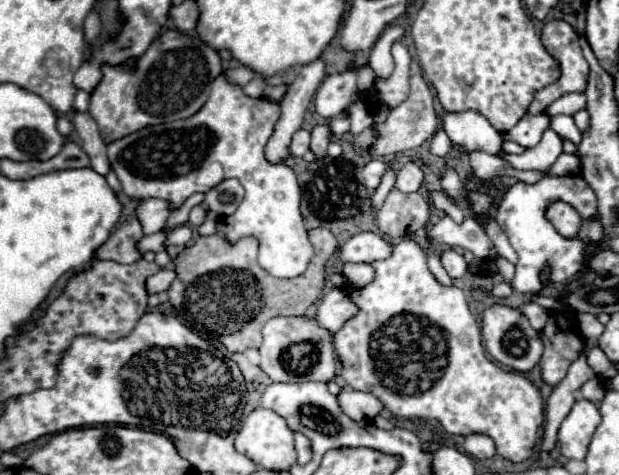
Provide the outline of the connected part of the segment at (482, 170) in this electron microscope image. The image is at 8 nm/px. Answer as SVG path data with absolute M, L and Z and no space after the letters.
M475 151L469 157L471 157L471 175L479 181L493 181L495 177L501 175L515 175L515 169L497 155Z

